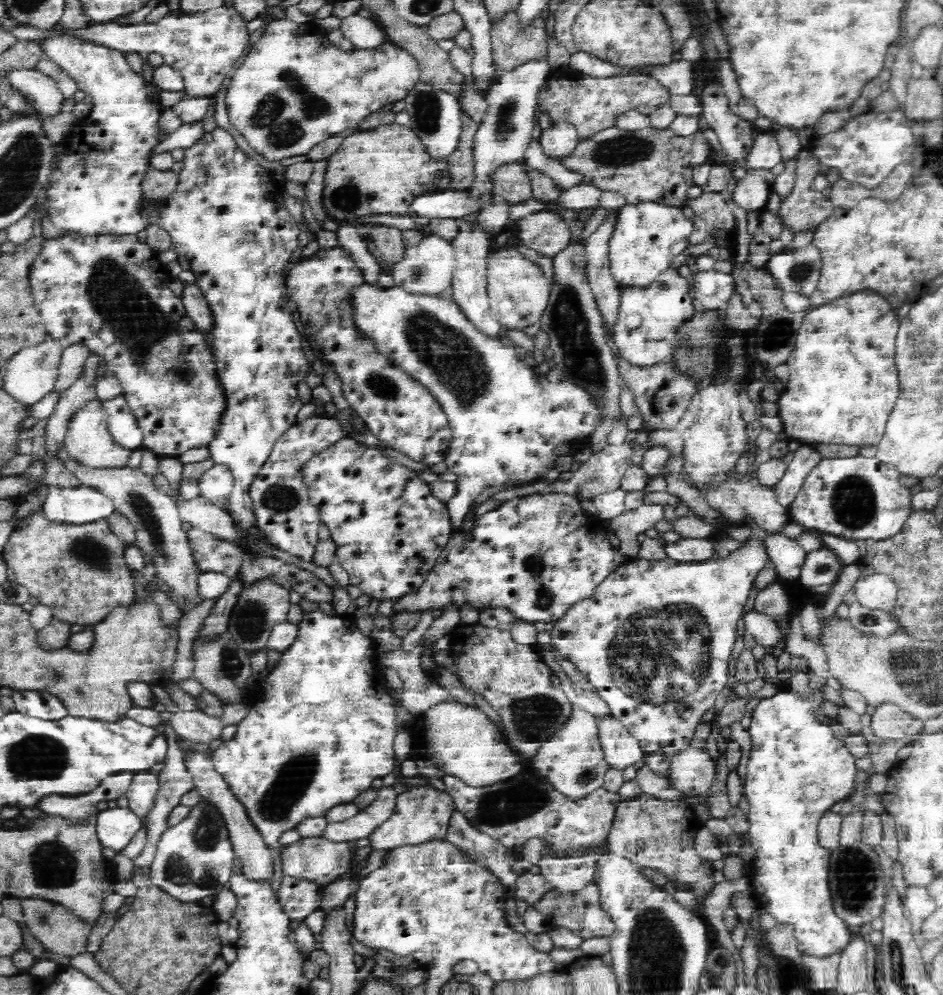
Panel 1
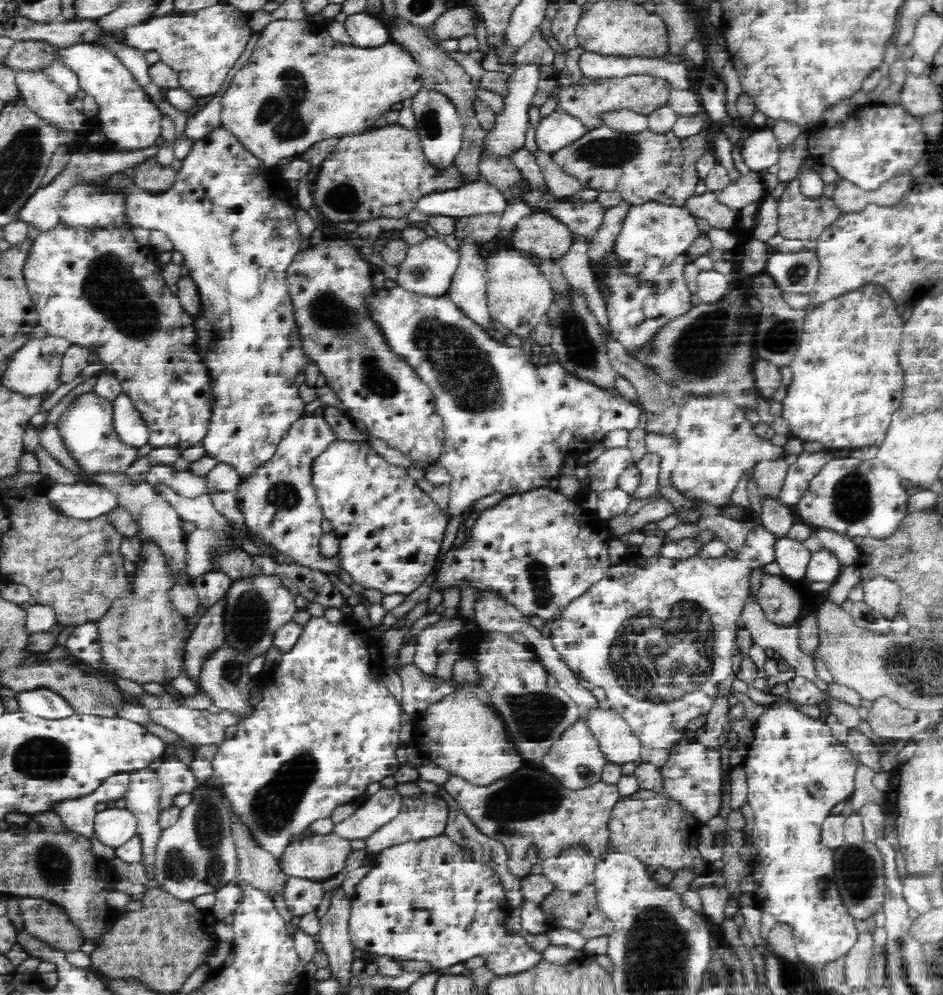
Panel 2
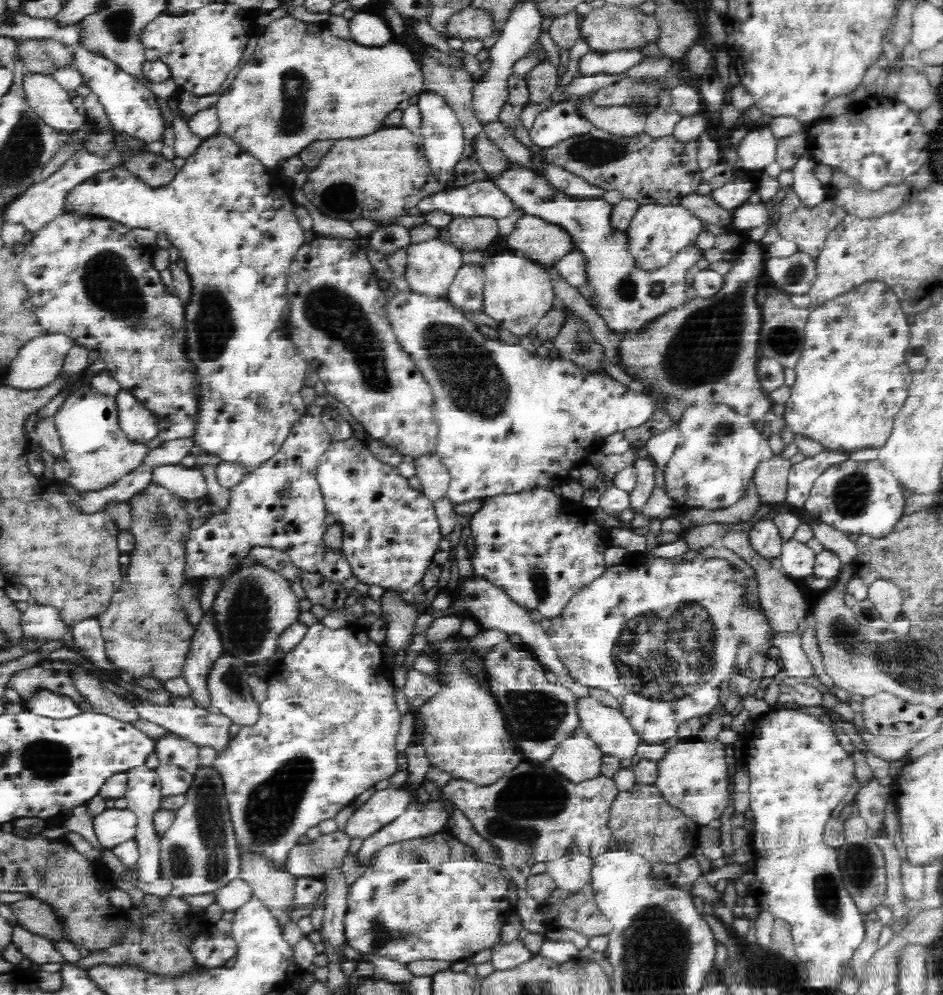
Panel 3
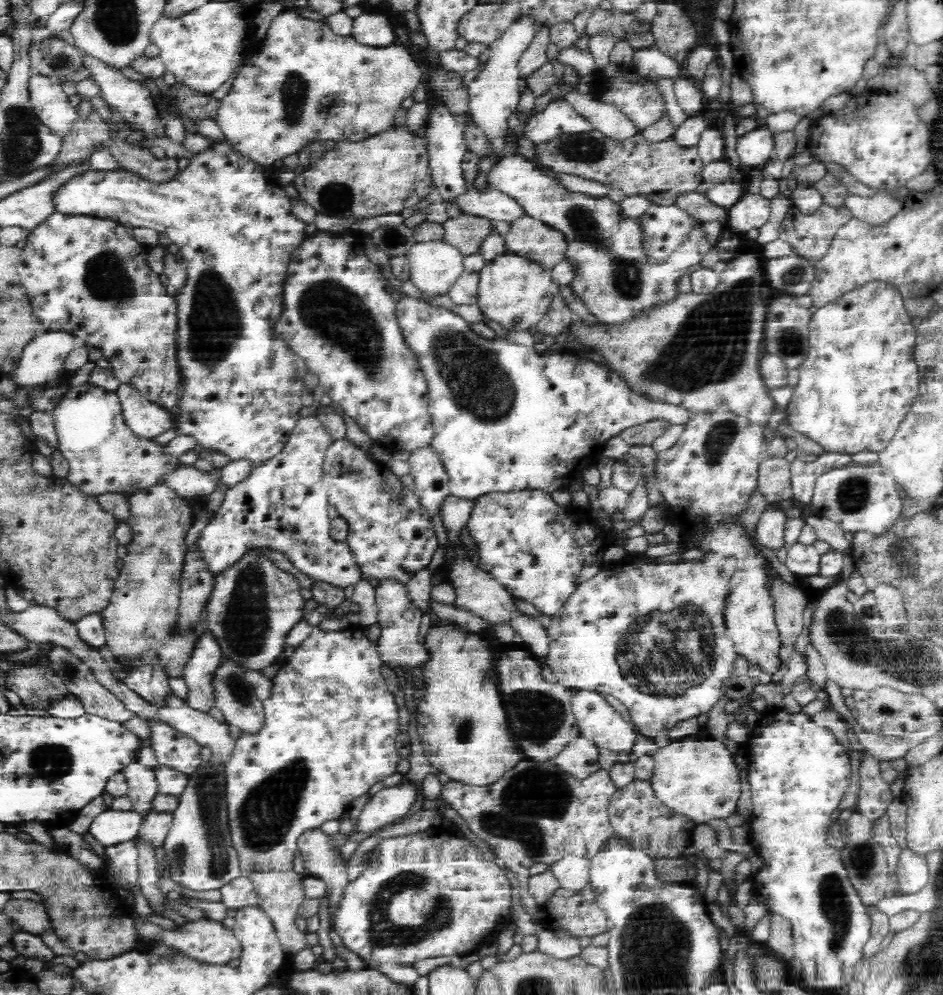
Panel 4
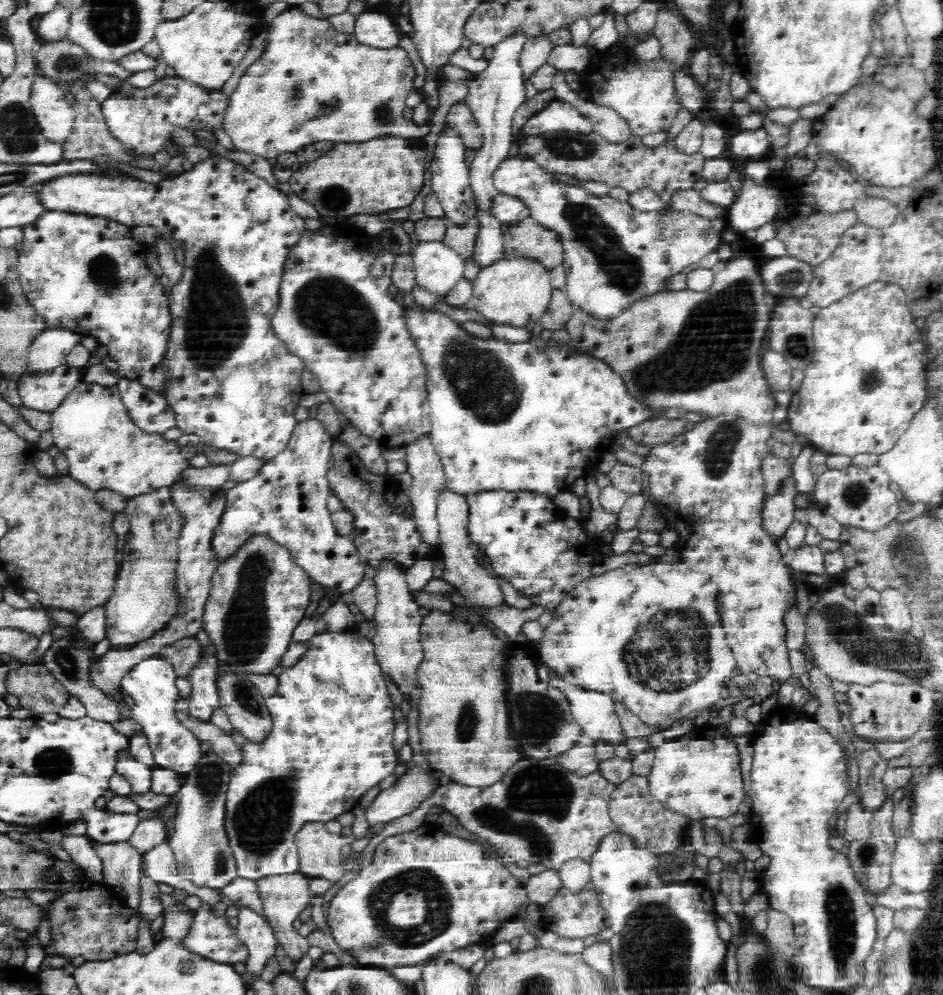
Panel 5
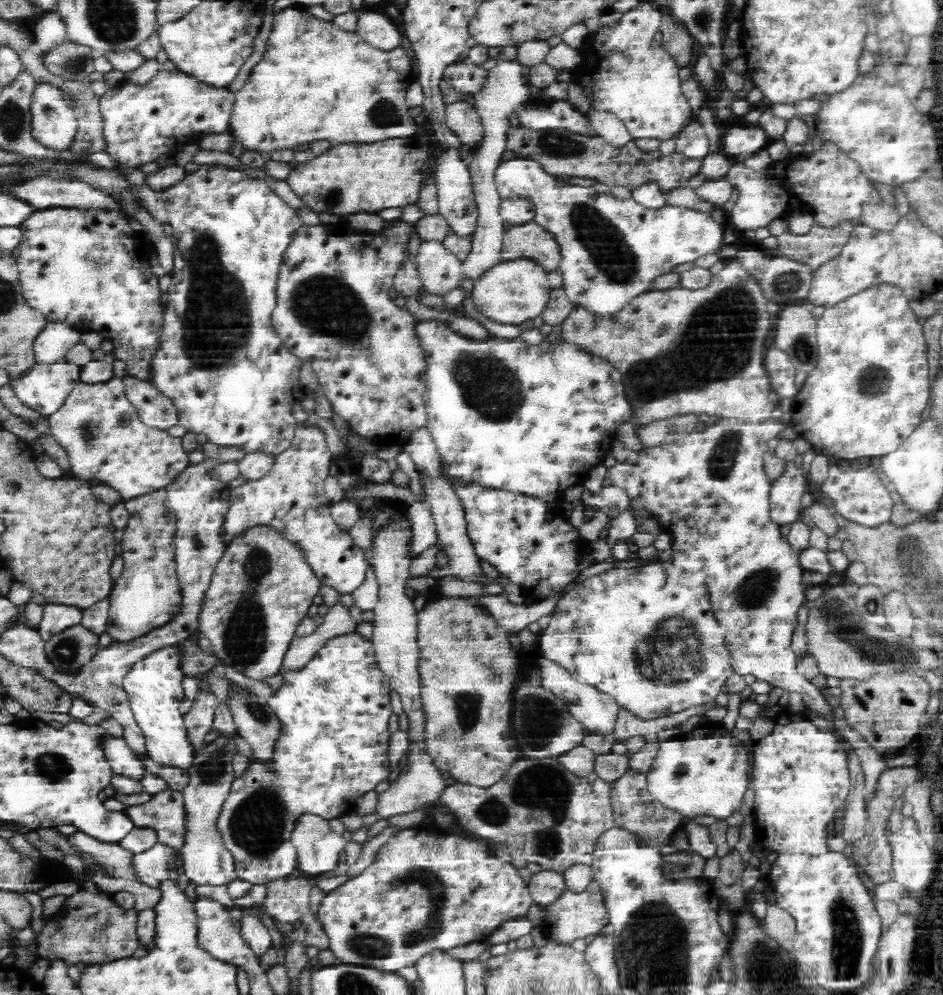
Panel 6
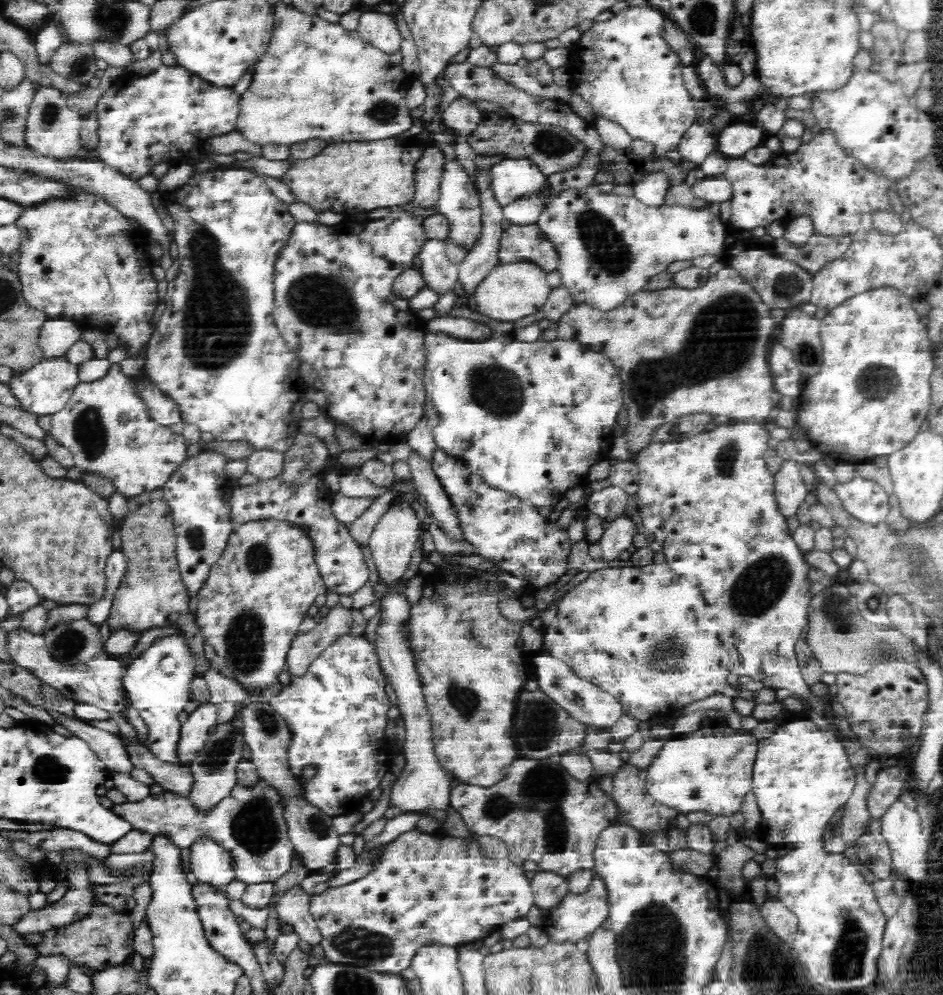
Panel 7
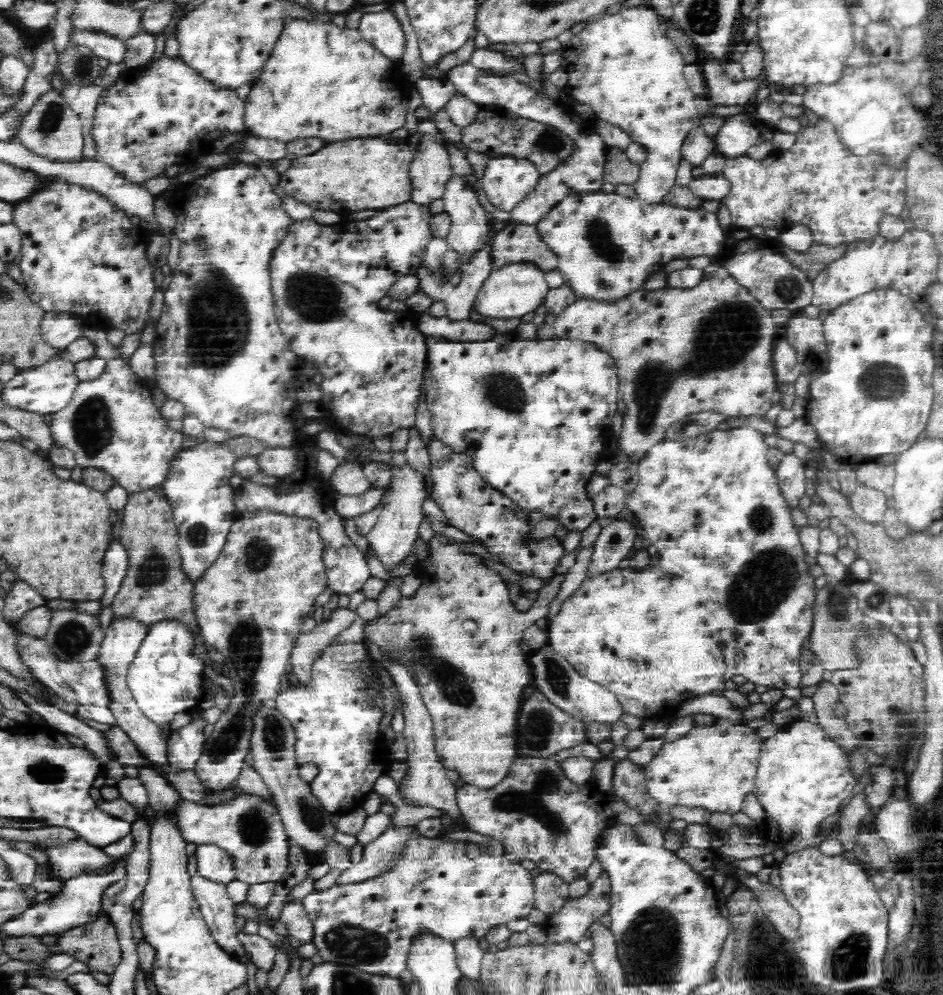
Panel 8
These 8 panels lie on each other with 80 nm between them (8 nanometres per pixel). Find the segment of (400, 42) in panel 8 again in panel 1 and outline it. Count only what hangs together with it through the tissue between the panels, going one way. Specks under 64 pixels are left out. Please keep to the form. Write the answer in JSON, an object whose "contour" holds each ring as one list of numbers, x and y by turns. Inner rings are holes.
{"contour":[[354,14,343,18,339,27,358,50,374,50,384,43,384,32,374,20]]}

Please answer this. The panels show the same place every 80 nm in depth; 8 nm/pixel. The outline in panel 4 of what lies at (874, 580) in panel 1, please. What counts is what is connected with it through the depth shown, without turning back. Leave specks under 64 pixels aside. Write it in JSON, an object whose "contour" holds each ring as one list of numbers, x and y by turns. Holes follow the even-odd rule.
{"contour":[[878,583,871,593,875,596,879,613,886,626,900,626,906,622,906,612,902,604,903,595,895,586]]}

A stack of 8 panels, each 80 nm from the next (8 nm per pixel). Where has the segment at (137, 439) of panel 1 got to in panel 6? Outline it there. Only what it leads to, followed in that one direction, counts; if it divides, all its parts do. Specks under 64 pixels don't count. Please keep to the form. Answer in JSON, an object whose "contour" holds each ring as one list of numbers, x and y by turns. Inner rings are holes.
{"contour":[[126,376,122,378,122,385,124,396,142,425,164,431,178,425,178,411,174,404,154,384]]}

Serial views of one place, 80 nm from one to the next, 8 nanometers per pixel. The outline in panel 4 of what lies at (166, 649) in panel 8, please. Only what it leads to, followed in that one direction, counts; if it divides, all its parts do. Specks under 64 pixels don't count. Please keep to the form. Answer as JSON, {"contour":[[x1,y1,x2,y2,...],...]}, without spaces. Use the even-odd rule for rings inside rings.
{"contour":[[138,666,129,668,126,677,121,681,132,691,142,695,146,701,158,707,172,694,168,677,160,666],[150,720,149,725,149,743,155,752,157,764,171,766,189,775,198,770,202,762,201,746,161,722]]}

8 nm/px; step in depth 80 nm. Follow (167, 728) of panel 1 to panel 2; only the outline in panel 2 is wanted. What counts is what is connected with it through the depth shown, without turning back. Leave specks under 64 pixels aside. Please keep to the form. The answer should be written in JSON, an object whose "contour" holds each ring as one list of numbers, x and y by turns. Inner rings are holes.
{"contour":[[167,753,161,765,155,770,161,784,159,796,159,812,168,810,174,806,174,798,178,794,192,793,197,786,195,776,186,763,176,753]]}

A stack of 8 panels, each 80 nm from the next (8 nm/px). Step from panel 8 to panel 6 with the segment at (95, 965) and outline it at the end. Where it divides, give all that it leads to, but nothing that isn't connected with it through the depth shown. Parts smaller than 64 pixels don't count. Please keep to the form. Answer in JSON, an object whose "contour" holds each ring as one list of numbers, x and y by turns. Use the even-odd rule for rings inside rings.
{"contour":[[100,889,78,890,68,896,53,918,37,935,39,958,64,961,68,966,80,962,92,966,108,964,133,956,138,948,137,912,135,908,122,908,113,894]]}

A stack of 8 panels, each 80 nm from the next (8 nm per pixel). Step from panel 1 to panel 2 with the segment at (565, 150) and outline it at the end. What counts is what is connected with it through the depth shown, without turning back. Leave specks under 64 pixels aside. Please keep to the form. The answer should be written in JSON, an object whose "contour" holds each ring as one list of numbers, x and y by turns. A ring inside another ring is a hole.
{"contour":[[554,110,541,118,535,132,535,138,542,152,552,155,560,148,572,144,586,133,584,125,573,116]]}

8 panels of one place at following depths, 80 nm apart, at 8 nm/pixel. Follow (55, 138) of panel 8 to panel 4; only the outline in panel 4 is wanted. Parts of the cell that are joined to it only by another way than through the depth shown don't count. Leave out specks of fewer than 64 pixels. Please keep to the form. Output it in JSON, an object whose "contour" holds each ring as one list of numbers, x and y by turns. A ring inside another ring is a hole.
{"contour":[[28,74,29,101,35,117,60,138,66,136,78,120,78,110,68,101,60,82,36,74]]}

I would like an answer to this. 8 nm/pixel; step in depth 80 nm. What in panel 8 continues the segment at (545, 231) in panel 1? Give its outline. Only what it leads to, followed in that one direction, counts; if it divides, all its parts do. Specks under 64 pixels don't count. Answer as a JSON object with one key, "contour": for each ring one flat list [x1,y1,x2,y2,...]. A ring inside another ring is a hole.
{"contour":[[509,222,496,232,492,242,492,270,517,262,532,263,544,272,557,268,558,257,540,238,536,225]]}

